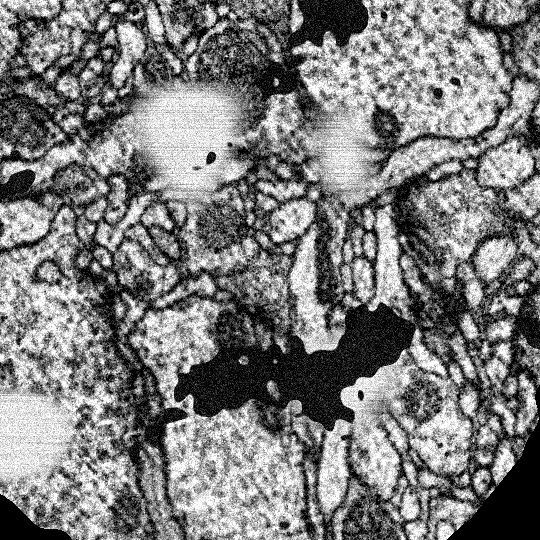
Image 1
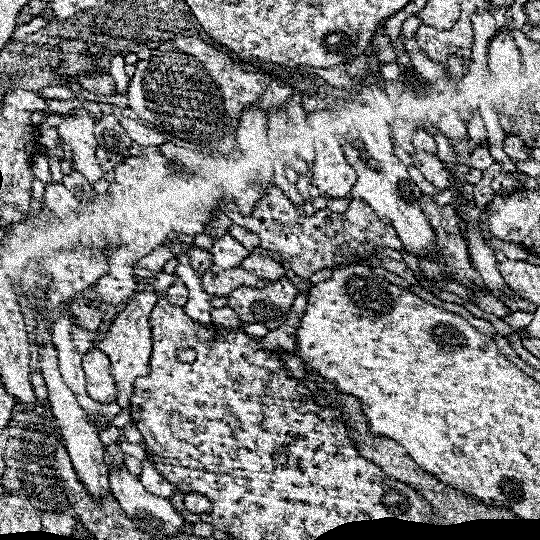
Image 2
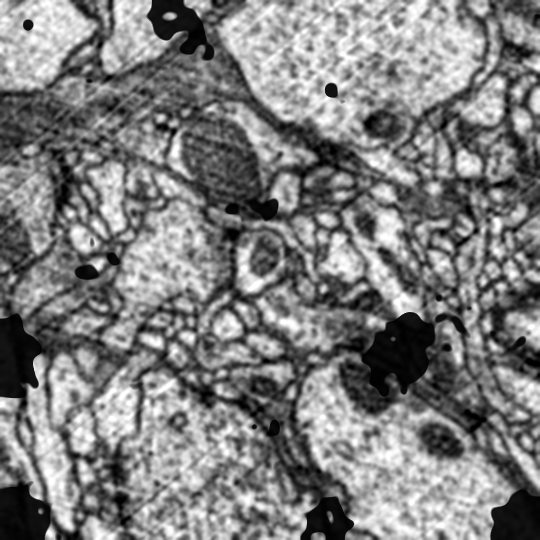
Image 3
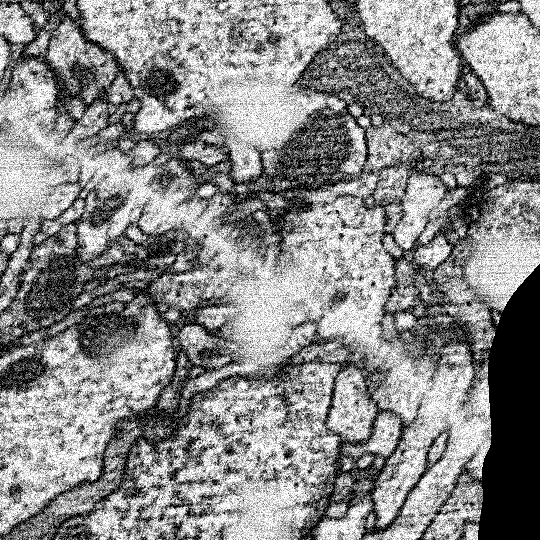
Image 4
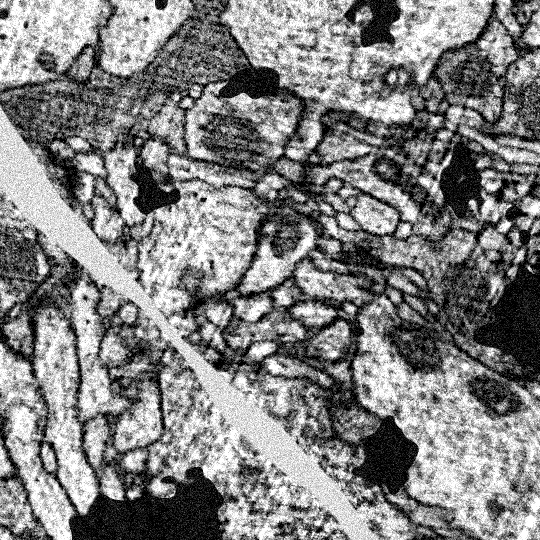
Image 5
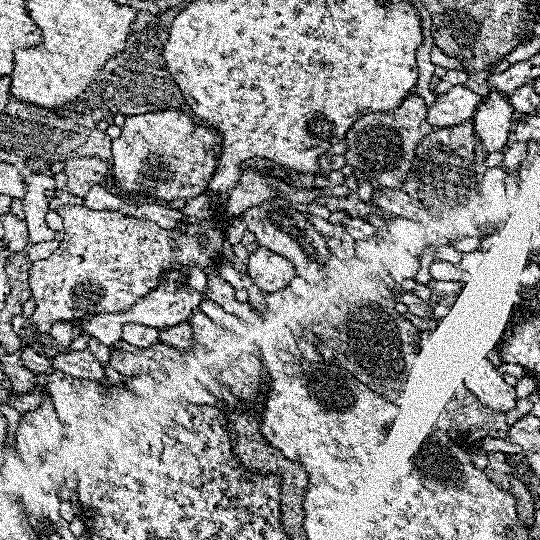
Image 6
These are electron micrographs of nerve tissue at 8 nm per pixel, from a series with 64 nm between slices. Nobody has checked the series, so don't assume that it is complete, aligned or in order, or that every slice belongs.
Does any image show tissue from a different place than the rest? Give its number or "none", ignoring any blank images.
none

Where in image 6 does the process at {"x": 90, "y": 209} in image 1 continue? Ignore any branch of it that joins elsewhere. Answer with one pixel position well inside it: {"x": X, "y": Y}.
{"x": 63, "y": 332}

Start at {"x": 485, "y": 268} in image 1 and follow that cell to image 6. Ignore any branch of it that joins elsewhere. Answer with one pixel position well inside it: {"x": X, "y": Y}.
{"x": 493, "y": 123}

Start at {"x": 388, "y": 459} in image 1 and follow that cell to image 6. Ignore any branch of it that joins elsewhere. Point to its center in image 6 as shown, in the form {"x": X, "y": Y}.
{"x": 478, "y": 374}

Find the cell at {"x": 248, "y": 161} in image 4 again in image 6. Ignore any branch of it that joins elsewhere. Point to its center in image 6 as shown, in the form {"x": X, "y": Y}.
{"x": 269, "y": 52}

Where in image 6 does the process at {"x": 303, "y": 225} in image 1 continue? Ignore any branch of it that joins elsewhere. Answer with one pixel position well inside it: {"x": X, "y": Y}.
{"x": 270, "y": 273}

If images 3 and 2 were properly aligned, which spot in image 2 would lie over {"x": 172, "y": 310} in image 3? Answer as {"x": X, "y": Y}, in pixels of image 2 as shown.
{"x": 169, "y": 245}

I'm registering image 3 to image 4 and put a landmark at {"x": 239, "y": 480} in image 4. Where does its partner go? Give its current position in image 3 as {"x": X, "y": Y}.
{"x": 211, "y": 504}

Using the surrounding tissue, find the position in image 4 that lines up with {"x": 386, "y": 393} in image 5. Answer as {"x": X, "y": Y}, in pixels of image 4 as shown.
{"x": 129, "y": 387}

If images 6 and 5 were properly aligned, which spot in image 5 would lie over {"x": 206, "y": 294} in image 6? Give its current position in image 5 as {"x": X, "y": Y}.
{"x": 310, "y": 249}

